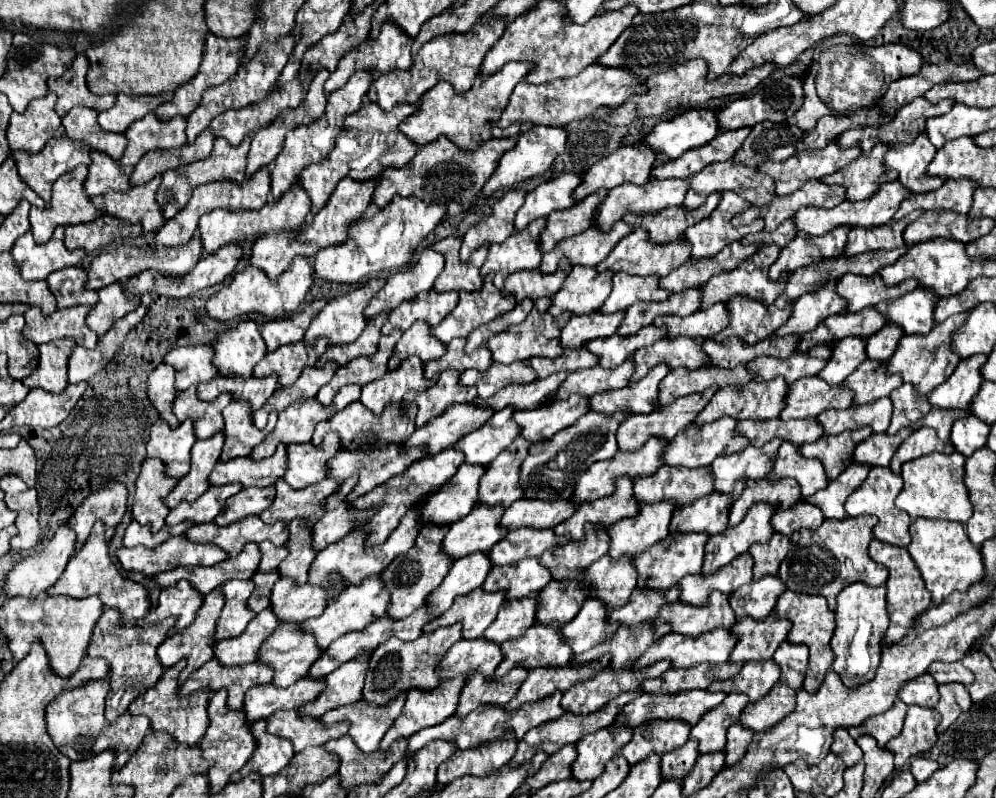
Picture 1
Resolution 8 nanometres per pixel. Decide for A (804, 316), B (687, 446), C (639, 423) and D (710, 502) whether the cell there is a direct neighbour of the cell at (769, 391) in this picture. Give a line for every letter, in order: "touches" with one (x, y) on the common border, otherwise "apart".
A: apart
B: touches (716, 419)
C: touches (706, 404)
D: apart

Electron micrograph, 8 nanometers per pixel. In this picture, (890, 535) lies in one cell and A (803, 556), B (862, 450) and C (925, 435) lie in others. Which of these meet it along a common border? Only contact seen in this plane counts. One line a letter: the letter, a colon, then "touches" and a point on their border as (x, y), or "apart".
A: touches (867, 514)
B: touches (879, 466)
C: touches (893, 471)

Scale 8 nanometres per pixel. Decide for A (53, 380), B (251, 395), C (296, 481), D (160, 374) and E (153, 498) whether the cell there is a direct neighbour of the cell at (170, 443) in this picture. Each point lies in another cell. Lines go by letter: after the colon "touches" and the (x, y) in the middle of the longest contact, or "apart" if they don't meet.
A: apart
B: apart
C: apart
D: touches (168, 424)
E: touches (164, 467)

